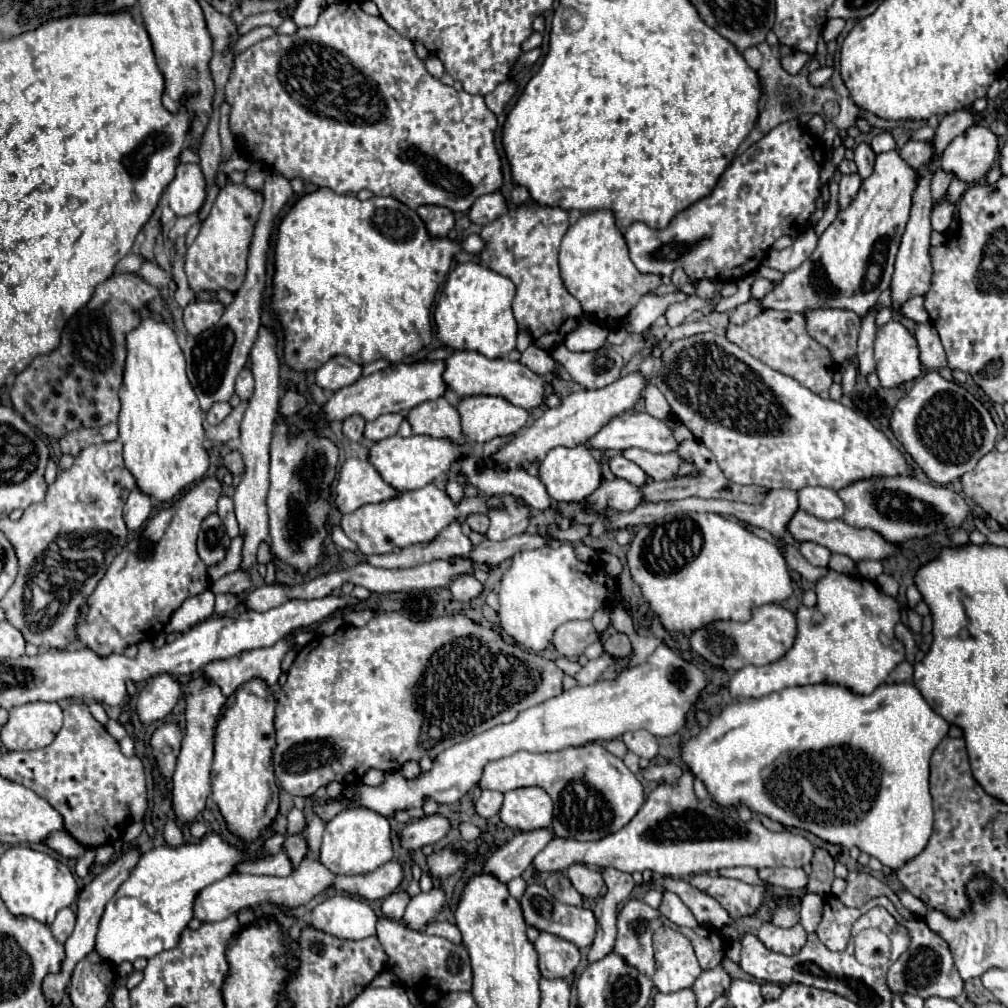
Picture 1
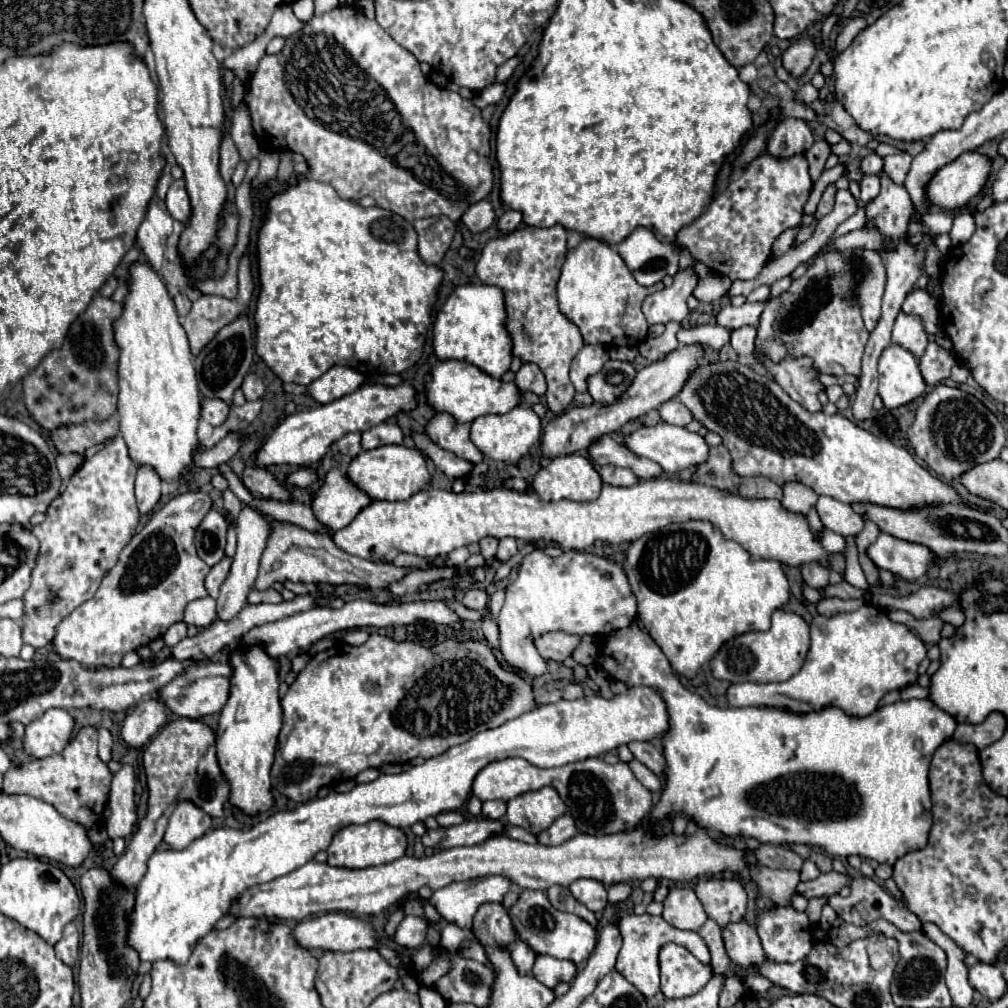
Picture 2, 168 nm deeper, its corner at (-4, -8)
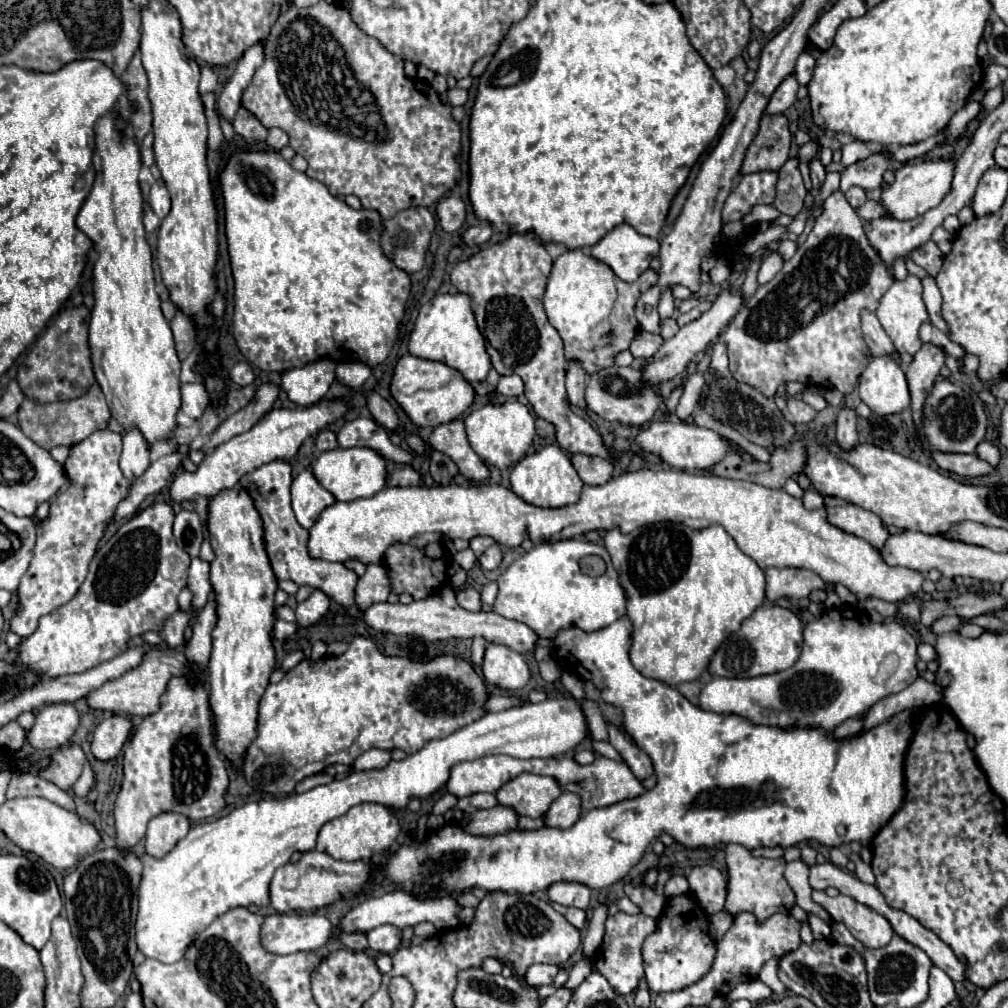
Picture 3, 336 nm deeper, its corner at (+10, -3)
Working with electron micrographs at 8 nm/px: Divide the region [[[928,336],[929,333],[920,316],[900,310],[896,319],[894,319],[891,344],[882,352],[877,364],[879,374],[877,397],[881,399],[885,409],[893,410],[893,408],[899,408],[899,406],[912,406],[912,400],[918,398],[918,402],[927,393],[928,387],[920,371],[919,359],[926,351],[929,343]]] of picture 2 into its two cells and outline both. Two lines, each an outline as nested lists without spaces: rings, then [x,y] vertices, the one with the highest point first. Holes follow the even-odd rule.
[[[902,309],[894,319],[891,332],[891,344],[902,346],[917,359],[923,356],[929,343],[927,332],[922,318],[916,314],[904,312]]]
[[[889,344],[880,356],[877,371],[877,397],[887,410],[912,406],[912,400],[922,400],[928,391],[920,371],[919,359],[902,346]]]

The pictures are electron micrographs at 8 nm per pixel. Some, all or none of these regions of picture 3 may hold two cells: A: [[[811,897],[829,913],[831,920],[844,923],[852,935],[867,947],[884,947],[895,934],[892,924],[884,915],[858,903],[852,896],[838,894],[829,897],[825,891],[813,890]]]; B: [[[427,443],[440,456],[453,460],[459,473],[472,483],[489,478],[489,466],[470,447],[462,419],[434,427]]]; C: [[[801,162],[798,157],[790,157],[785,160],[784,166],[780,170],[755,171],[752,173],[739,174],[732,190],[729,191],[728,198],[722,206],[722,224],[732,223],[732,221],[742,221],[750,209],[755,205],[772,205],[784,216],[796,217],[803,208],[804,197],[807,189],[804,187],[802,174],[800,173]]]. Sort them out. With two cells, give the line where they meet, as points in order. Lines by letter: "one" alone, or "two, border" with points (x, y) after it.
A: one
B: one
C: two, border (778, 170), (777, 183), (775, 185), (776, 194), (773, 204)

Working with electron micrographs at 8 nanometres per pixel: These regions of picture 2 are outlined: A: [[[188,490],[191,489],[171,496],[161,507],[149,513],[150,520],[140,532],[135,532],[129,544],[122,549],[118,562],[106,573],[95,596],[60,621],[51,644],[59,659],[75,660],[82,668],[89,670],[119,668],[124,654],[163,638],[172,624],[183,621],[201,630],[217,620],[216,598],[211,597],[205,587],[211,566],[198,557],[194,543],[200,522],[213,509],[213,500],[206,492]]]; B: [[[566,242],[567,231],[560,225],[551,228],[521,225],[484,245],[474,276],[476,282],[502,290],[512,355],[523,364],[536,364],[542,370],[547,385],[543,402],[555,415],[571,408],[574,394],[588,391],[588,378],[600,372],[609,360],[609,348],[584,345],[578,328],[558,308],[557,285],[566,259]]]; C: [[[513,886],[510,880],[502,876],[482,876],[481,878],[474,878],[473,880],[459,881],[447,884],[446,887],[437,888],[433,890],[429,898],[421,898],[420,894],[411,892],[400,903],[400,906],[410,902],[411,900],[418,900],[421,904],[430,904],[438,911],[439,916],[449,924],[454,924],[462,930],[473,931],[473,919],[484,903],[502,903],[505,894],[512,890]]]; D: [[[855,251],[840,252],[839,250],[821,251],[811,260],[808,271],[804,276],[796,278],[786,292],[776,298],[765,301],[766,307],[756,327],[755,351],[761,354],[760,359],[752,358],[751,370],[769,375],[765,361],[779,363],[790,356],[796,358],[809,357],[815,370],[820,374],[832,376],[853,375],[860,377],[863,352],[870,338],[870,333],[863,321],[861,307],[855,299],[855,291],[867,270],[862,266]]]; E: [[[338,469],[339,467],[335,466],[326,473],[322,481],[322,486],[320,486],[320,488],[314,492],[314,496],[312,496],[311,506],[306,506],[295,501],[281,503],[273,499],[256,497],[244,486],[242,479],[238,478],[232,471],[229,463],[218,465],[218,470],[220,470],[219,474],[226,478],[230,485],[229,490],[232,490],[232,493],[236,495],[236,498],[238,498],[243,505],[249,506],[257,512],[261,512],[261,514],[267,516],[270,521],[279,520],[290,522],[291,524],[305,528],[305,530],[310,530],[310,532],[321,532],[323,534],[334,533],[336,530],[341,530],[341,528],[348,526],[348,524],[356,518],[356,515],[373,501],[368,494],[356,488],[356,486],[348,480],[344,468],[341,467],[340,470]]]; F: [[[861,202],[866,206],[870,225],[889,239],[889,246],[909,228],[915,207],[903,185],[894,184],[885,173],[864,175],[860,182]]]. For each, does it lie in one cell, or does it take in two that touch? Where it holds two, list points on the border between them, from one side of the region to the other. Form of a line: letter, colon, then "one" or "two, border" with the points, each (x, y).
A: two, border (209, 595), (192, 599), (184, 608), (183, 620)
B: two, border (585, 345), (575, 354), (568, 371), (569, 379), (576, 392)
C: one
D: one
E: two, border (311, 506), (313, 515), (330, 532)
F: two, border (879, 175), (880, 190), (865, 205)

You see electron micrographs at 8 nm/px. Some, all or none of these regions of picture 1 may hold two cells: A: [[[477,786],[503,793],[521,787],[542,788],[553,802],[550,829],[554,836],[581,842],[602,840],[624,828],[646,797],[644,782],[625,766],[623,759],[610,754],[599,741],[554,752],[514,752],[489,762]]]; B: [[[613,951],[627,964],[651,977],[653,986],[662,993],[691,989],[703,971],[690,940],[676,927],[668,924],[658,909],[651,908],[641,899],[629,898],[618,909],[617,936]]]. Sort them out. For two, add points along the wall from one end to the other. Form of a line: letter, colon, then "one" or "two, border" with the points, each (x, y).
A: one
B: two, border (667, 924), (660, 925), (652, 933), (654, 970), (651, 976)

